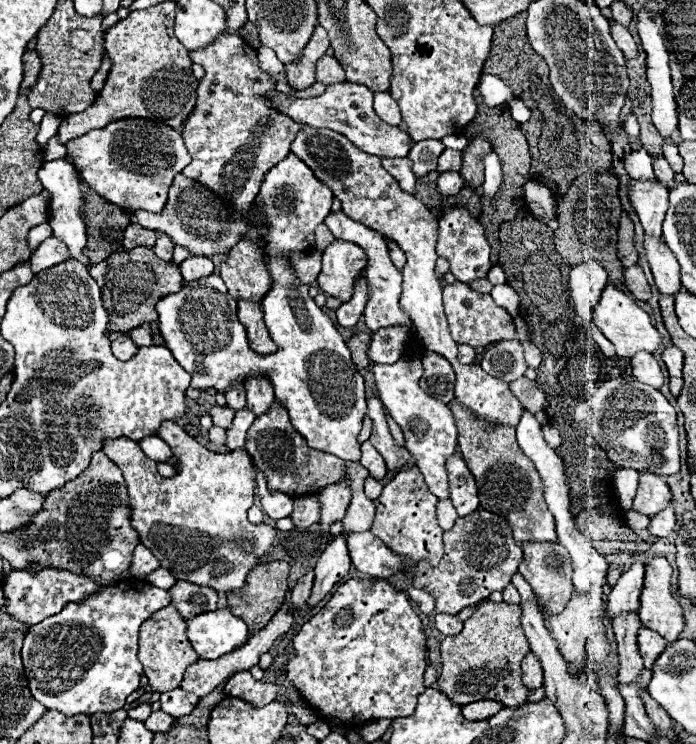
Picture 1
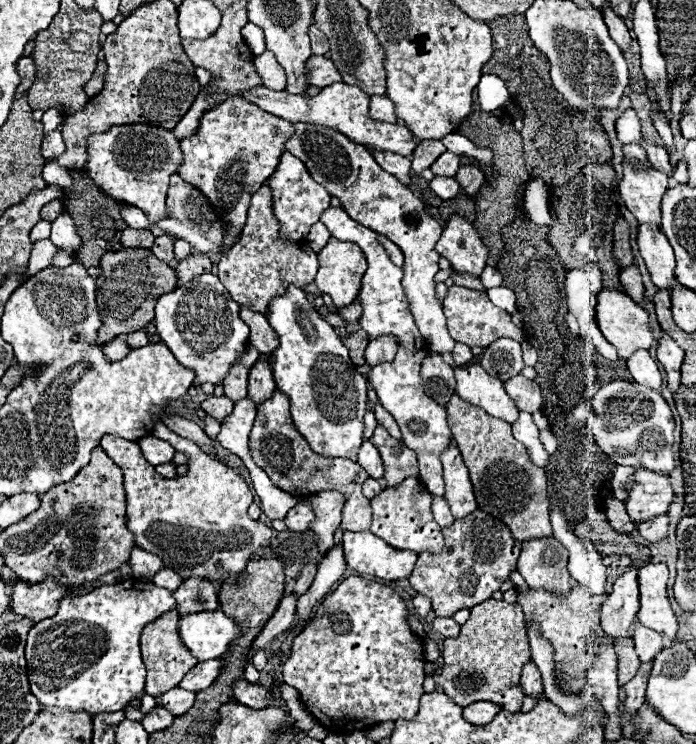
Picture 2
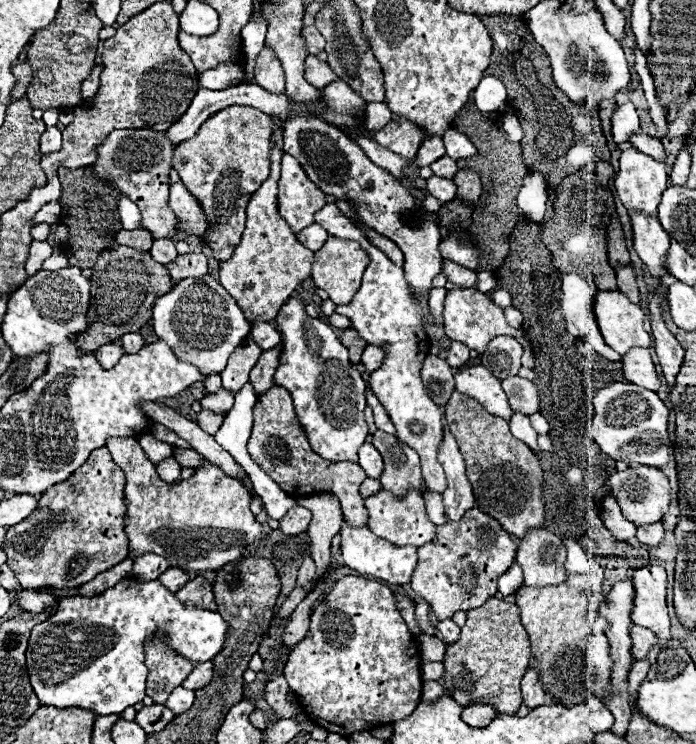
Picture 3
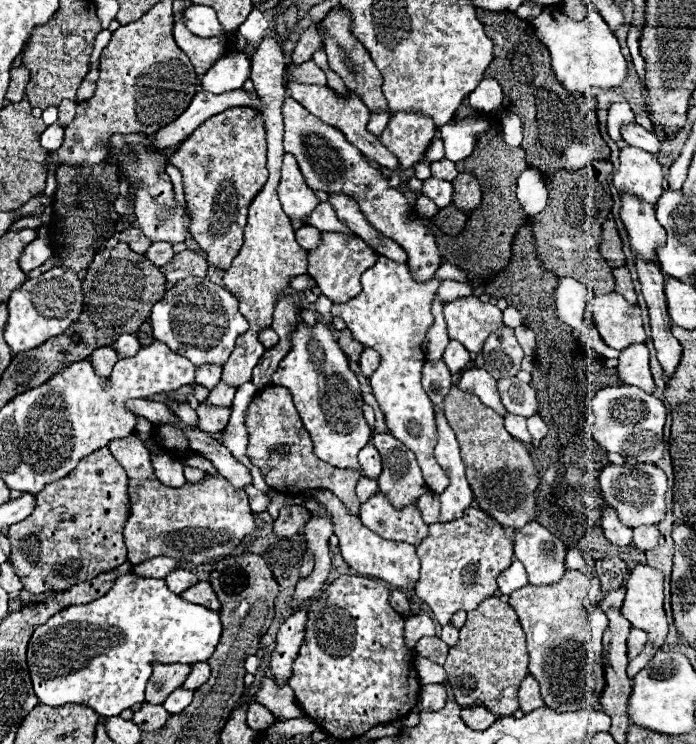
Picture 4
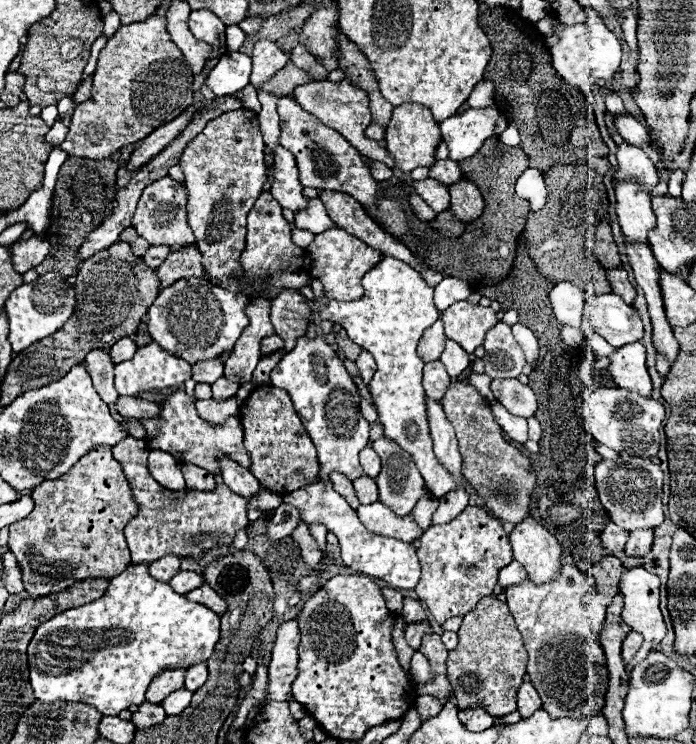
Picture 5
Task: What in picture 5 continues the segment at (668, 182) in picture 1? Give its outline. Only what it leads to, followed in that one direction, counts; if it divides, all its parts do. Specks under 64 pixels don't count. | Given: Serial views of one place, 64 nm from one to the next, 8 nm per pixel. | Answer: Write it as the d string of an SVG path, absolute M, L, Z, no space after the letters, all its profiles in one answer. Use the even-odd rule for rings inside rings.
M626 114L626 116L620 116L616 120L616 128L618 128L618 134L628 142L628 144L638 144L642 150L650 150L652 148L652 140L650 140L650 134L648 134L648 128L642 126L634 116Z

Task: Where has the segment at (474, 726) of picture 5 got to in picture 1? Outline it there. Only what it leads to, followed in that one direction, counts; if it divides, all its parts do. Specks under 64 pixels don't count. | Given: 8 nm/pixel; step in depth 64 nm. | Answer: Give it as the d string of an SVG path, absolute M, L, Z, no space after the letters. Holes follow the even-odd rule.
M478 700L478 702L462 706L462 714L466 716L466 720L486 720L494 716L494 712L498 712L500 708L504 706L496 700Z

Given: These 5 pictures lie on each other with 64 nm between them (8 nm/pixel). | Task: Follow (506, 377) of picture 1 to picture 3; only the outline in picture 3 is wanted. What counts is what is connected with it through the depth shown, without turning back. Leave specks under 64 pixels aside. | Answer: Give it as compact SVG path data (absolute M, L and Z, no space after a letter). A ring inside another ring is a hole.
M496 336L490 340L488 348L482 354L482 366L488 368L496 378L504 380L516 376L520 370L522 346L512 336Z

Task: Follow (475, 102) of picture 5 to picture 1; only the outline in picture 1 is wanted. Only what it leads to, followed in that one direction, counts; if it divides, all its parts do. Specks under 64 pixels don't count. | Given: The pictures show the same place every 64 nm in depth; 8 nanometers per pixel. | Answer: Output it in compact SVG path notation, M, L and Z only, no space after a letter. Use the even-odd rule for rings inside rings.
M482 74L480 82L478 82L478 90L480 90L480 94L488 106L498 106L498 104L514 100L512 88L506 86L500 78L494 78L488 74Z

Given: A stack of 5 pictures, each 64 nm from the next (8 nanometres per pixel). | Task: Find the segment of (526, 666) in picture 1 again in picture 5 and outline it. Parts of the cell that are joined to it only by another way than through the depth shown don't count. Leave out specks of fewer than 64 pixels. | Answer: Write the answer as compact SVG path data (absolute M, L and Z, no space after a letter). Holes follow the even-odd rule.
M524 680L522 686L518 688L518 712L522 714L522 718L526 718L532 716L538 708L540 708L538 692L534 684L530 684L530 680Z

